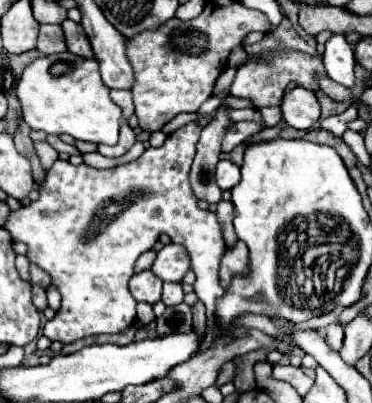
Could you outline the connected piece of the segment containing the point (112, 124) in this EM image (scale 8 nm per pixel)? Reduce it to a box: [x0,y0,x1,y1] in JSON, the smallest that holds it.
[16,52,122,146]

